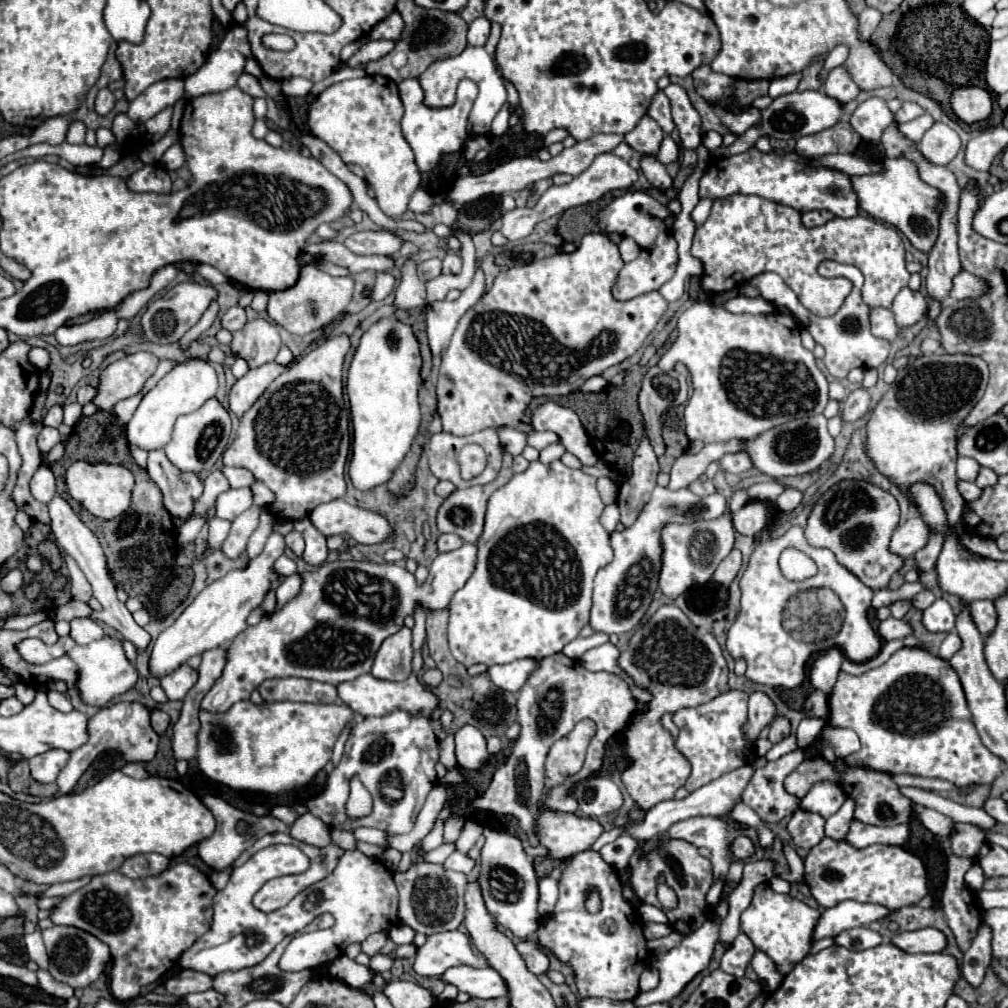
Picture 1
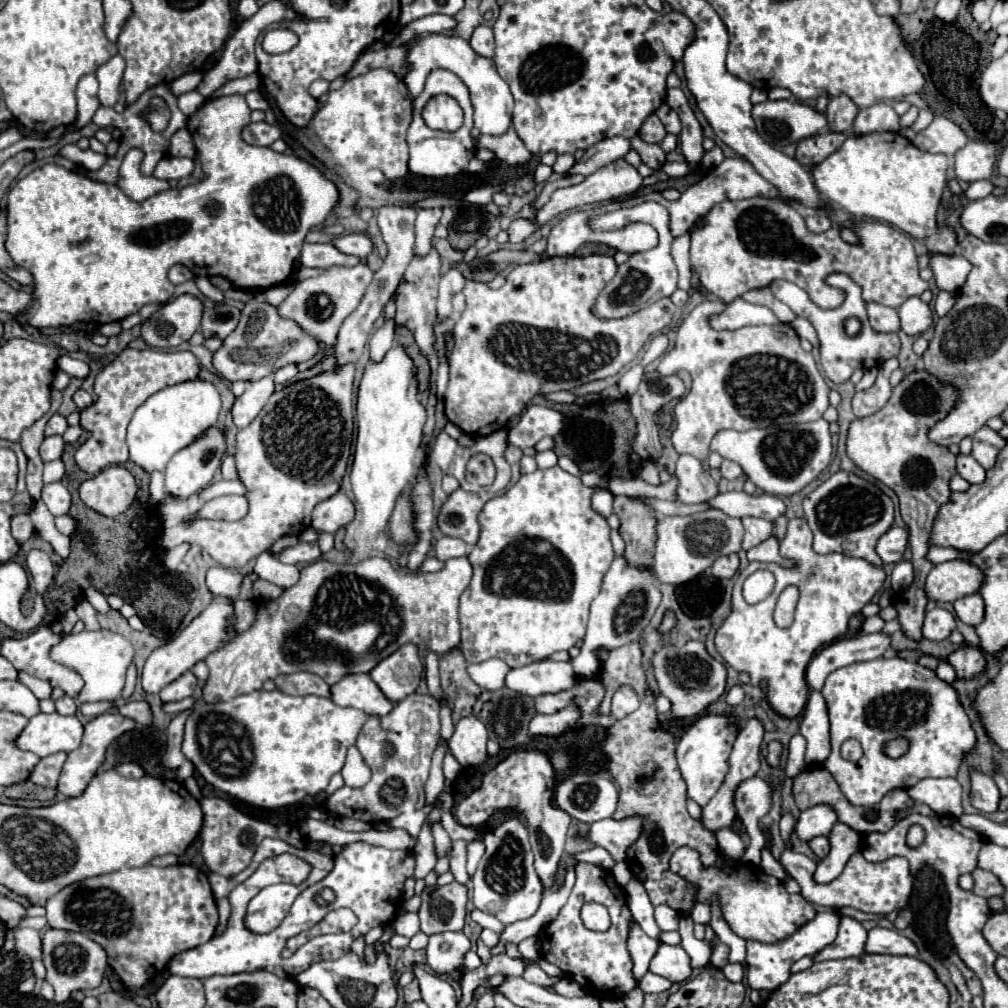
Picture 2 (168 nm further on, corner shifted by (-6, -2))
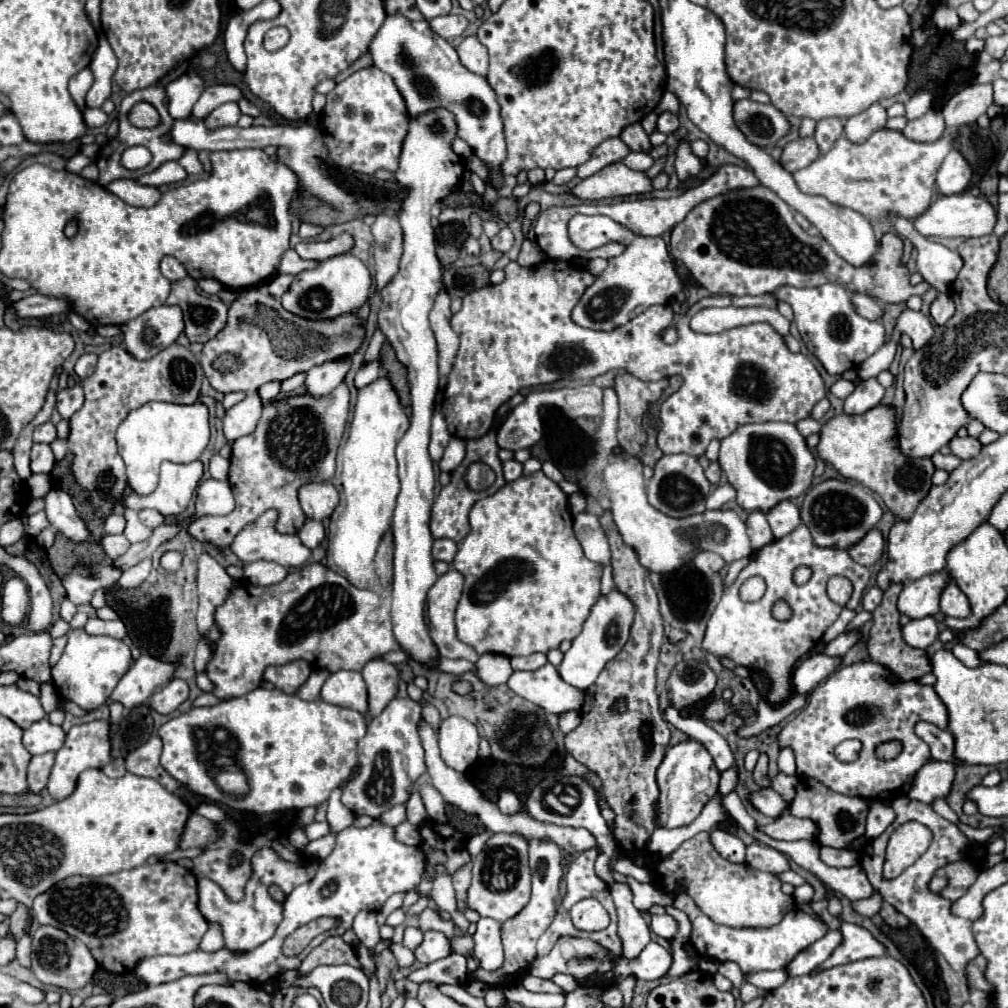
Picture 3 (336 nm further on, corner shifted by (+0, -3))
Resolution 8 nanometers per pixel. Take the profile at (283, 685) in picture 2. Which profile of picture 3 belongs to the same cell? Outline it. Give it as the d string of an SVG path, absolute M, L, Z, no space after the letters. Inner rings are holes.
M298 659L298 661L286 663L286 665L278 665L278 667L270 665L264 671L262 679L270 681L274 687L278 687L284 693L296 693L298 687L306 683L310 671L312 671L310 663L304 659Z

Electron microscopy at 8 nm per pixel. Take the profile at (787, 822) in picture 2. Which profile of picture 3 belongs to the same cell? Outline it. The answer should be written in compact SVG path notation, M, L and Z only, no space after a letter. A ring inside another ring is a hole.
M778 773L770 783L772 783L772 789L778 791L782 797L786 797L786 801L792 801L794 799L794 789L796 789L796 783L798 783L798 775L784 775L784 773Z

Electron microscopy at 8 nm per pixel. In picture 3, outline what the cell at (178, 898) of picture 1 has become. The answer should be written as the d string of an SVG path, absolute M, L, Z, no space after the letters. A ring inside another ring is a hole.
M160 861L154 865L144 863L136 869L120 871L104 877L84 877L84 875L66 877L34 899L32 915L42 925L58 927L68 935L80 939L90 949L98 965L112 973L132 971L136 963L144 957L162 955L162 953L170 953L170 955L190 953L198 949L200 939L208 931L208 921L202 917L202 913L198 913L198 891L196 891L194 873L172 861Z

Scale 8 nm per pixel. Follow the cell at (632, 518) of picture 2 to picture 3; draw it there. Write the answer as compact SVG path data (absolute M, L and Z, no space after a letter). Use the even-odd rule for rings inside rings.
M604 511L600 523L612 549L614 587L634 603L636 615L624 649L606 665L606 669L598 675L598 681L586 691L586 701L580 711L582 723L566 735L564 745L576 761L598 775L602 795L616 811L614 835L624 853L634 859L648 855L646 837L650 837L656 827L654 801L658 801L658 783L654 773L670 743L670 729L660 713L656 691L656 663L664 629L658 611L658 597L648 571L638 565L634 549L626 549L626 545L622 545L622 537L618 537L618 529L614 529L610 513ZM618 699L626 701L626 711L622 713L616 711Z

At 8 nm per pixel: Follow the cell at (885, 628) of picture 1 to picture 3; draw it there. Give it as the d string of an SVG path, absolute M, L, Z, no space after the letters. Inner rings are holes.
M812 653L802 659L792 673L794 695L808 695L820 681L824 681L840 663L838 657L826 657L822 653Z

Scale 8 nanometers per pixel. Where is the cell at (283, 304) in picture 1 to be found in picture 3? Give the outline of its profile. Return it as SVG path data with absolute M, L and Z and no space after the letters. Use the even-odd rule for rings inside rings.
M342 253L326 261L320 261L314 269L298 273L294 277L294 283L290 285L286 295L282 295L280 301L284 309L296 315L308 319L330 319L360 309L368 301L370 287L372 287L372 275L368 267L352 253Z

